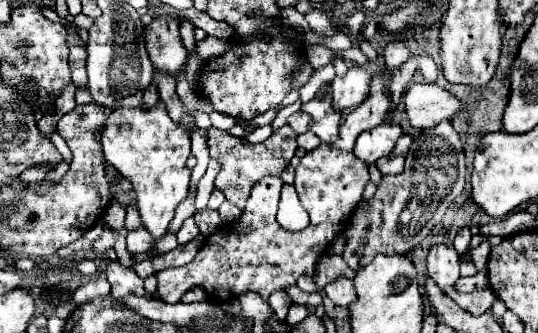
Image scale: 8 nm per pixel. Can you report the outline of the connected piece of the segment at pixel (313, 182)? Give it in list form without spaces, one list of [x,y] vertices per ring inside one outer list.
[[[379,66],[371,76],[369,98],[363,104],[359,104],[359,108],[351,110],[351,114],[345,116],[339,128],[337,142],[317,146],[315,150],[307,152],[301,158],[295,170],[295,190],[299,194],[301,204],[311,216],[311,222],[305,230],[289,232],[279,226],[275,214],[283,182],[280,177],[265,176],[251,190],[247,208],[243,210],[241,218],[235,224],[221,226],[217,232],[207,236],[203,248],[197,252],[193,262],[179,268],[177,274],[171,272],[157,274],[159,280],[157,292],[161,294],[161,300],[177,304],[181,300],[181,294],[185,294],[193,286],[201,286],[211,296],[211,300],[219,302],[225,302],[249,290],[261,294],[261,298],[267,300],[271,292],[287,290],[289,286],[293,286],[301,274],[313,276],[317,260],[327,252],[333,238],[339,236],[349,226],[351,212],[363,200],[363,188],[369,182],[369,172],[363,160],[355,156],[353,146],[363,130],[375,128],[377,124],[383,122],[383,116],[391,106],[391,78],[393,70],[387,66]]]

